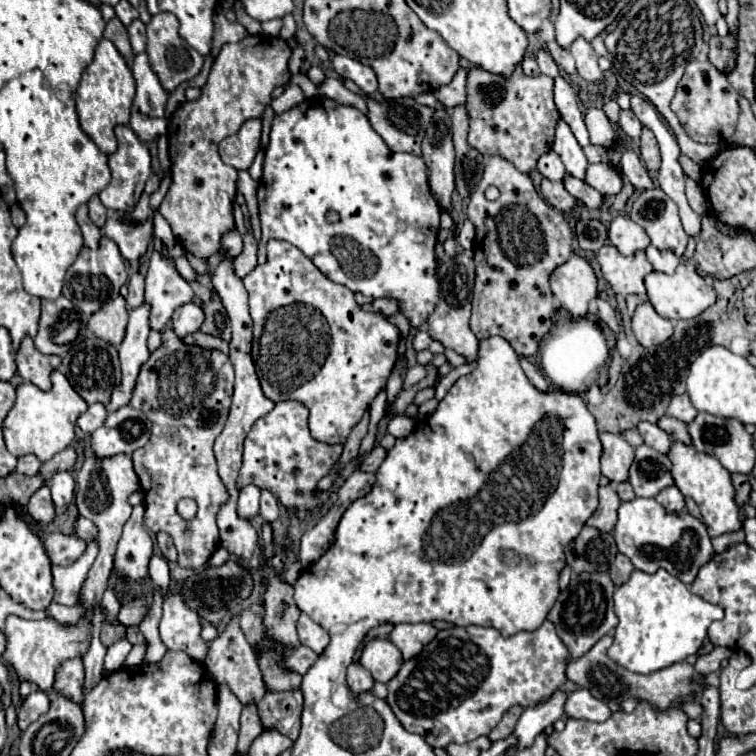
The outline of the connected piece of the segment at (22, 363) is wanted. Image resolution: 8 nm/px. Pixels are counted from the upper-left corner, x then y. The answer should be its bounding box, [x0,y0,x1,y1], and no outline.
[17,337,61,391]

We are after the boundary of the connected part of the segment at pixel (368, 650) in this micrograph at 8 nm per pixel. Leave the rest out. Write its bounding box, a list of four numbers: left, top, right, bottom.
[361,639,401,681]

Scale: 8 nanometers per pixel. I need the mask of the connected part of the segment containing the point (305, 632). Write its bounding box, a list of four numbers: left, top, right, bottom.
[297,613,329,653]

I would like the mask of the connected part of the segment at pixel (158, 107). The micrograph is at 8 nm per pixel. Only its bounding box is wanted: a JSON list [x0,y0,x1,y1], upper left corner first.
[131,53,169,117]

